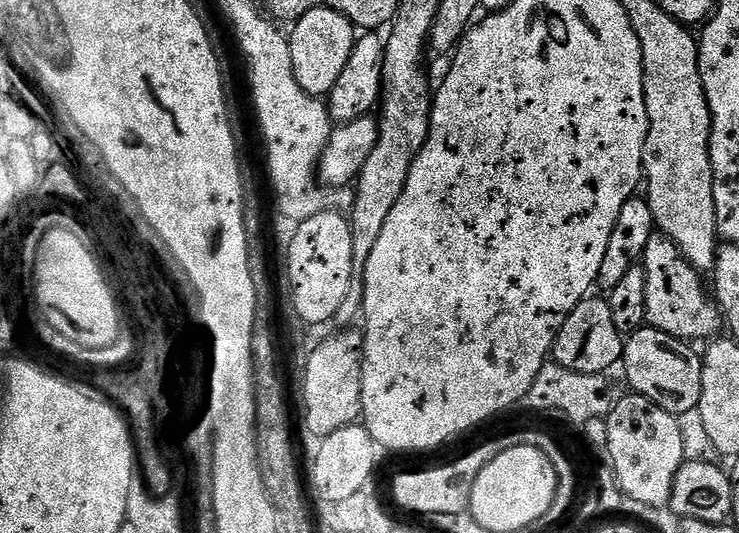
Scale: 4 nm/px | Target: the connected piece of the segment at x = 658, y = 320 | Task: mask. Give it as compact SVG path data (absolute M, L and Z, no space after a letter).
M653 234L646 250L642 253L642 260L644 260L642 261L643 270L648 276L646 278L647 323L682 341L696 342L694 340L704 339L707 341L709 338L715 337L719 333L716 331L722 328L722 313L714 303L713 297L709 293L708 296L704 293L704 284L700 281L703 280L701 273L696 271L696 267L690 261L680 255L675 242L663 234Z

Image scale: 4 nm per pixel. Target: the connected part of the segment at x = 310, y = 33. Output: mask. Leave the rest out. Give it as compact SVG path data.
M315 8L295 21L291 28L288 36L290 62L294 62L294 78L298 78L298 86L302 86L302 90L311 96L327 97L334 82L342 78L346 62L350 62L350 54L358 39L356 25L334 10Z

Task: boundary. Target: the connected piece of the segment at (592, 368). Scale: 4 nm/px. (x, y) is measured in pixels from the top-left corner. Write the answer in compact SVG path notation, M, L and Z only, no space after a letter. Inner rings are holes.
M585 298L566 318L562 330L552 345L551 359L568 370L578 374L598 375L607 373L607 368L617 367L624 355L625 337L620 335L618 326L614 326L614 318L610 315L607 299L592 300Z

